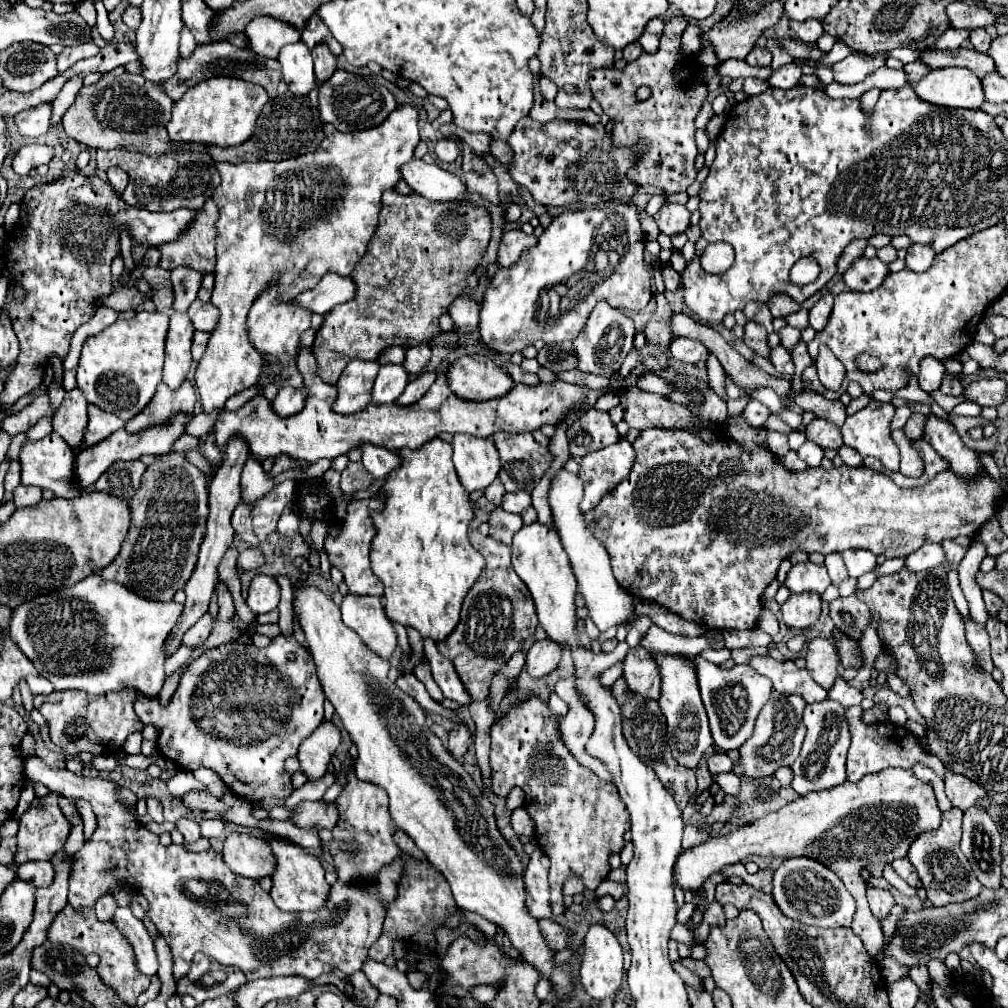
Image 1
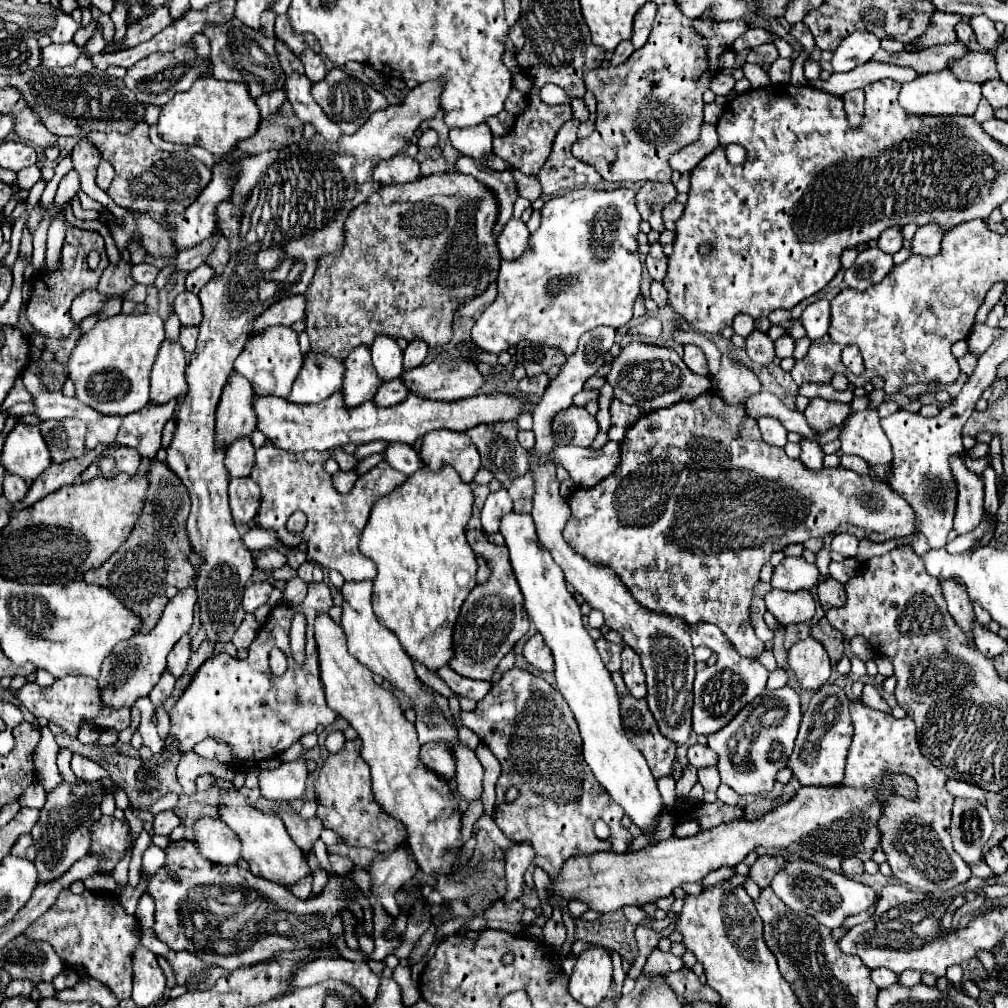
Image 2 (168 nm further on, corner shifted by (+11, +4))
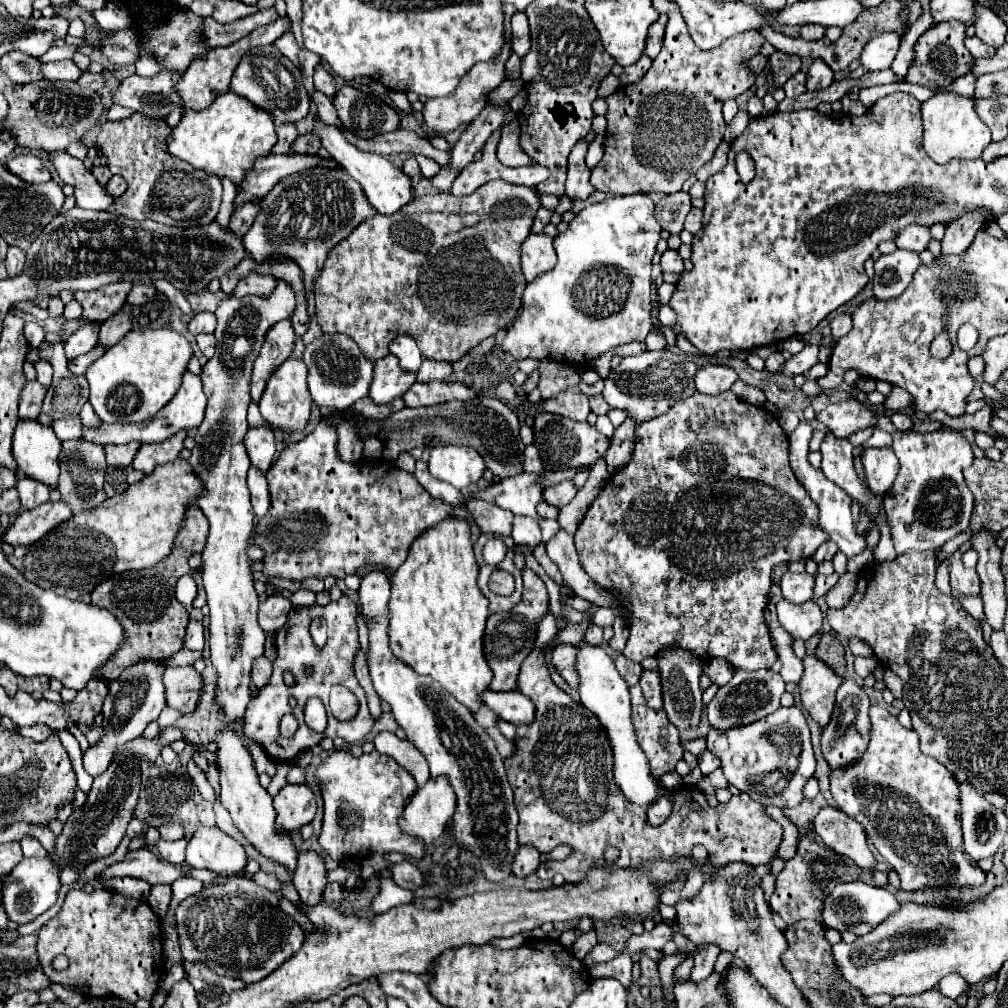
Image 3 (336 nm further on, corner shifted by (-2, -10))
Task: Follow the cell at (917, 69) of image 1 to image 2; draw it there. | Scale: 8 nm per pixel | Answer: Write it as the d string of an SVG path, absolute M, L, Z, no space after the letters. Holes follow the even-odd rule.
M955 41L955 43L949 43L949 45L935 45L935 47L929 47L929 49L915 51L915 53L909 53L909 51L887 53L887 51L879 49L875 53L875 61L911 67L917 73L935 73L935 71L945 69L949 61L963 57L963 53L967 53L967 47L959 41Z

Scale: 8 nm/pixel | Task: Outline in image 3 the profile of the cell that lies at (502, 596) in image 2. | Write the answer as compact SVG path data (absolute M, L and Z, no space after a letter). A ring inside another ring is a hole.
M524 569L524 595L522 601L512 607L512 611L506 611L504 615L490 615L486 623L486 635L484 635L484 653L488 659L490 669L494 671L494 679L490 683L492 691L512 691L516 689L516 679L522 661L528 657L528 651L532 651L532 643L536 639L536 627L542 619L542 615L548 611L548 593L542 579L532 571Z

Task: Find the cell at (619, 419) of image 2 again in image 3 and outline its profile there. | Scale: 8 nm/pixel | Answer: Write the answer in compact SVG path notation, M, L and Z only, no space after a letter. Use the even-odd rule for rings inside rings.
M626 419L612 435L610 439L610 449L606 451L606 469L610 475L614 475L616 471L620 471L620 467L624 467L624 463L628 463L628 459L632 459L632 451L634 451L634 443L636 443L636 435L634 435L636 425L632 425L632 419Z

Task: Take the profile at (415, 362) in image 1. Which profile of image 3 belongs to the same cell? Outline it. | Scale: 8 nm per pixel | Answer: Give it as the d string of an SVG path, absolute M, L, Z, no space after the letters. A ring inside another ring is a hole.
M424 361L418 369L418 381L420 383L428 383L428 381L448 381L448 377L452 375L452 363L444 363L444 361Z

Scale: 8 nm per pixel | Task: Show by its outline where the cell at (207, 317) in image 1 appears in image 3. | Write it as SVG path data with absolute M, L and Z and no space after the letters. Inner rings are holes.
M196 313L190 323L188 323L188 331L192 335L200 335L200 333L214 333L216 327L216 317L214 313Z

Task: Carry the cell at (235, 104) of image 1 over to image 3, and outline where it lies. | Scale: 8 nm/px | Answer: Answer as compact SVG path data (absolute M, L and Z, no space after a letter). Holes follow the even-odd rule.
M228 91L214 99L214 103L202 111L184 111L180 123L168 135L170 155L188 161L196 169L216 175L220 179L230 179L234 185L240 185L244 177L252 171L256 159L262 159L270 153L276 143L276 131L272 115L266 111L256 111L248 99Z

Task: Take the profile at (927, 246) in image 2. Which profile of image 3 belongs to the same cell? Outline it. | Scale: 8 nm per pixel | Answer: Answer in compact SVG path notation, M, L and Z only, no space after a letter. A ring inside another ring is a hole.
M970 211L960 219L952 221L942 239L942 253L960 255L960 251L966 251L974 241L974 235L982 229L982 225L984 225L984 215L980 211Z

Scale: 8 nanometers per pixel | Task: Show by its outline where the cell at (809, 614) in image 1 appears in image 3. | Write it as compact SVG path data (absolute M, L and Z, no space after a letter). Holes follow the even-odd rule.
M788 601L776 603L776 613L780 625L794 637L808 641L812 635L816 635L822 629L824 615L820 607L814 601L806 601L802 605L794 605Z

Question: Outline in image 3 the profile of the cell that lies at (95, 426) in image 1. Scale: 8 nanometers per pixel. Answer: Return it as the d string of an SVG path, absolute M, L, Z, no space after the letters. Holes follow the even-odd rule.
M128 443L128 445L106 445L106 461L114 467L128 467L134 459L134 455L140 449L140 443Z

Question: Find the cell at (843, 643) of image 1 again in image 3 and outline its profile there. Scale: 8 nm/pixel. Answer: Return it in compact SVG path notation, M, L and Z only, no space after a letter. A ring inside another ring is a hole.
M824 633L818 647L816 647L816 657L820 661L824 661L838 677L844 675L844 647L840 643L840 639L834 633Z

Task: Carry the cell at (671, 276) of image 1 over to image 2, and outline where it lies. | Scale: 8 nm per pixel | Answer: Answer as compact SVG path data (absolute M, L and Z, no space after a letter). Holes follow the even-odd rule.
M659 243L651 245L651 251L645 257L645 267L647 267L647 273L653 281L663 281L665 279L665 275L667 275L667 257L665 257L663 247Z

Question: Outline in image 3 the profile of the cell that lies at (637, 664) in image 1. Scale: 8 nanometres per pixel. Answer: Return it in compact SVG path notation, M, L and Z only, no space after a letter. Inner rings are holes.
M644 671L640 679L640 687L644 691L648 707L662 709L662 685L660 685L658 671Z

